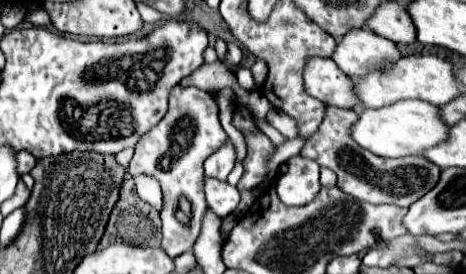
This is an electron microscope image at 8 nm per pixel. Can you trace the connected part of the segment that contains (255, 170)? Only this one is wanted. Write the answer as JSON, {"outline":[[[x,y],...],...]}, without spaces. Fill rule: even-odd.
{"outline":[[[259,129],[245,133],[247,157],[243,161],[245,173],[237,183],[237,189],[255,189],[267,175],[267,163],[275,151],[275,145]]]}

